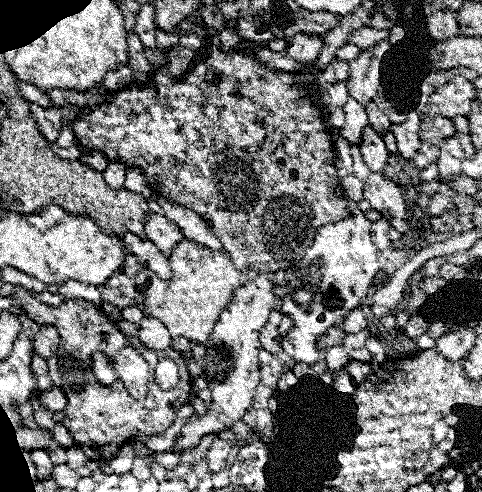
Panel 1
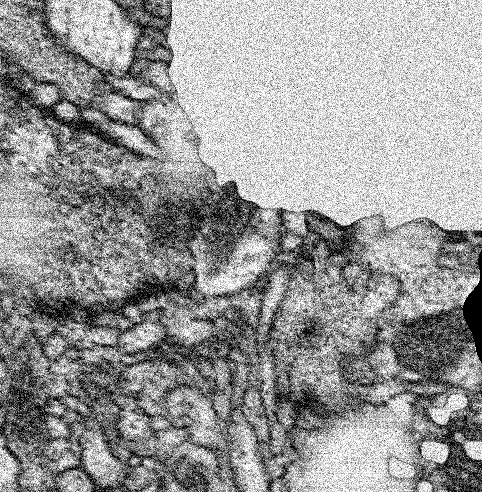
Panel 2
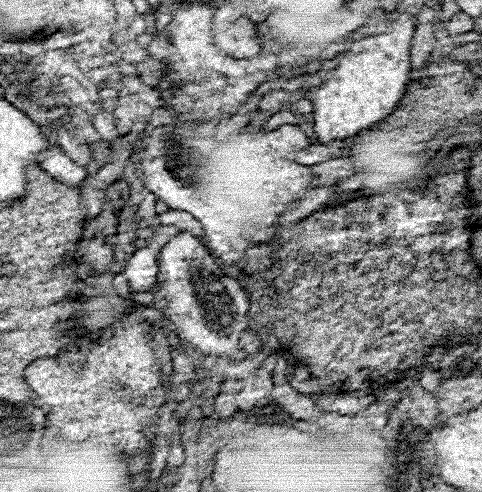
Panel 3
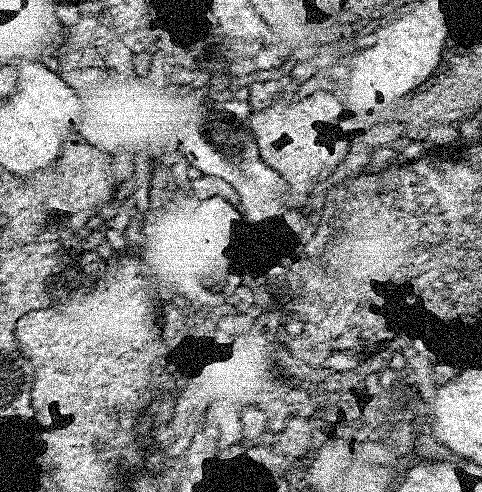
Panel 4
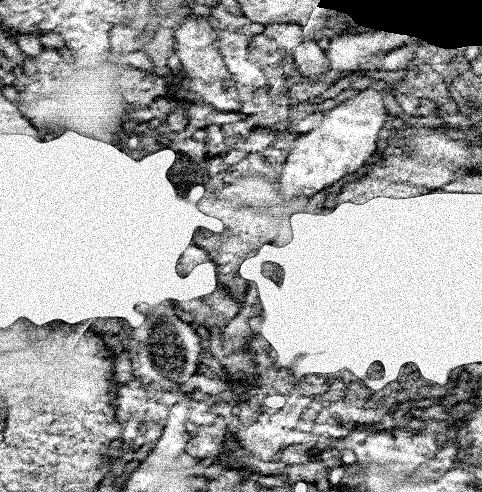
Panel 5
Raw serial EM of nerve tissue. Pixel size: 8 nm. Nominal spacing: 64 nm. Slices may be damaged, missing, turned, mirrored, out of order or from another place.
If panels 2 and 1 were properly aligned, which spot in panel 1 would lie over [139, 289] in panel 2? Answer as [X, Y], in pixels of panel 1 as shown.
[328, 164]

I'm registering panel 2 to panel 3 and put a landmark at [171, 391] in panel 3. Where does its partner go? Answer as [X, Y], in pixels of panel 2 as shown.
[260, 334]

